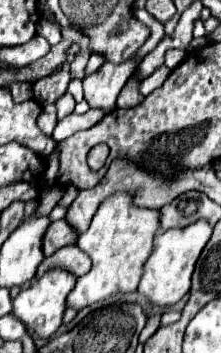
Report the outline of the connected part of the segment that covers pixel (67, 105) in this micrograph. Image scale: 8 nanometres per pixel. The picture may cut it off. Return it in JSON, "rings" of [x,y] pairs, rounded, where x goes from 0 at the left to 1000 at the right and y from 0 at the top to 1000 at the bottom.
{"rings":[[[290,266],[290,272],[253,289],[253,306],[262,306],[262,340],[281,340],[281,334],[308,329],[308,323],[326,323],[326,317],[335,317],[335,300],[344,300],[344,289],[335,289],[326,266]]]}

